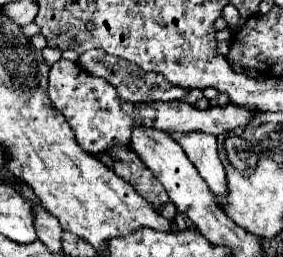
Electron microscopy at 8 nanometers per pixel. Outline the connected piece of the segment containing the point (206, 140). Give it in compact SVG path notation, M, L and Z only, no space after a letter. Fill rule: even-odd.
M202 131L170 135L194 163L212 193L226 193L226 173L216 151L216 137Z

